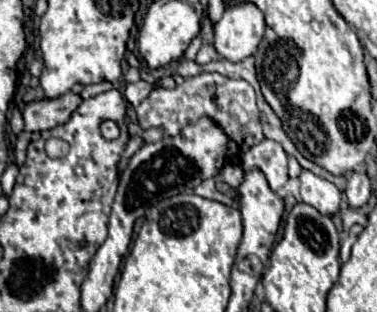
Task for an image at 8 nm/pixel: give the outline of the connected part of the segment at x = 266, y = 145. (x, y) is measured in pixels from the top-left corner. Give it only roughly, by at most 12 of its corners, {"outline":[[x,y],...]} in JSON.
{"outline":[[265,139],[241,157],[243,169],[261,169],[273,191],[287,177],[287,153]]}

